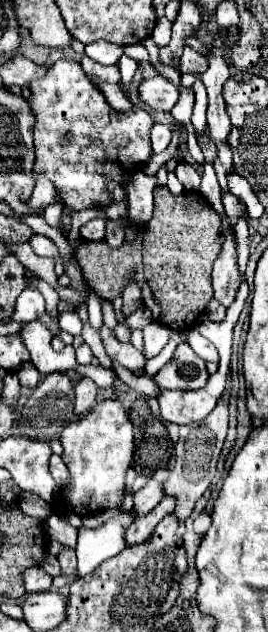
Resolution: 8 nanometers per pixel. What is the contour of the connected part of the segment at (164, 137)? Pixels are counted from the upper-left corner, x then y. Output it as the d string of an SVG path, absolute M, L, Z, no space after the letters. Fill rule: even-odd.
M156 123L152 127L152 149L154 153L162 153L172 141L172 129L168 125L162 125L162 123Z

